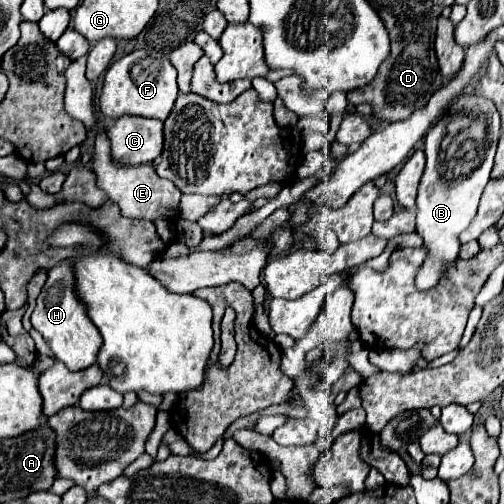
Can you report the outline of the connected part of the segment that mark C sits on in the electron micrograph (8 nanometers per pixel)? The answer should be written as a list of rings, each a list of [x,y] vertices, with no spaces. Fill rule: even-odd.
[[[122,116],[108,130],[112,158],[124,166],[150,164],[162,154],[162,122],[138,116]]]

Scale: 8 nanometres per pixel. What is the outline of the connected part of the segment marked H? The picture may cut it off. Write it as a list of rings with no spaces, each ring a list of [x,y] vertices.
[[[64,260],[58,266],[54,266],[54,270],[48,270],[48,280],[32,312],[32,326],[42,334],[46,344],[52,348],[56,360],[66,364],[68,370],[78,372],[96,362],[98,350],[102,346],[102,336],[98,334],[98,328],[90,322],[84,306],[76,302],[72,286],[74,286],[74,274],[70,260]]]

